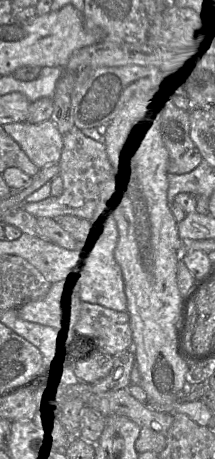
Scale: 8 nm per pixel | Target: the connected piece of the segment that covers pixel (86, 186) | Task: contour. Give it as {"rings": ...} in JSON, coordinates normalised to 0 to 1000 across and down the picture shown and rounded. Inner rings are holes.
{"rings":[[[340,275],[293,294],[293,322],[270,355],[274,381],[293,394],[293,418],[144,442],[107,453],[167,475],[223,473],[256,477],[284,468],[353,468],[405,462],[437,423],[447,401],[502,379],[502,342],[484,309],[400,296],[367,279]]]}

